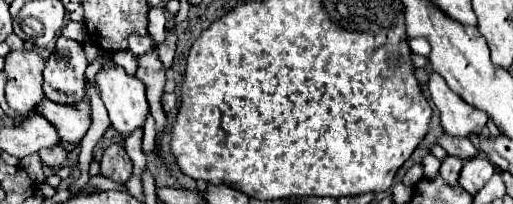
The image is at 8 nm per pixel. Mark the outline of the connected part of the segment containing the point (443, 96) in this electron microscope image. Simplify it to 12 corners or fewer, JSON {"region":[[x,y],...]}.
{"region":[[439,74],[429,92],[453,138],[483,134],[489,116],[457,96]]}

